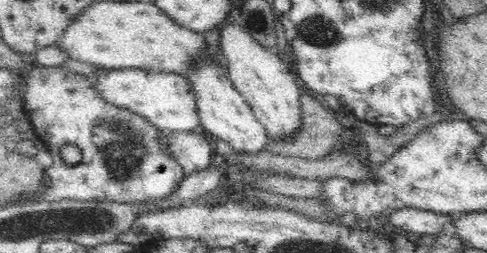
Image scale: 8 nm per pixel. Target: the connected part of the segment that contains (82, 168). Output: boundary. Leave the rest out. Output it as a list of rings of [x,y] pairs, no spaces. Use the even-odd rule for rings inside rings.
[[[41,66],[41,67],[29,67],[24,73],[25,81],[27,83],[26,94],[23,96],[24,110],[27,118],[33,124],[36,139],[52,154],[53,163],[48,169],[44,169],[44,177],[42,180],[43,191],[37,193],[34,196],[35,201],[58,201],[58,200],[82,200],[82,201],[109,201],[118,203],[149,203],[153,204],[156,200],[165,198],[171,193],[176,191],[177,186],[181,180],[184,179],[184,169],[178,162],[170,155],[170,150],[167,152],[162,149],[159,144],[158,138],[163,131],[155,128],[146,118],[127,110],[126,108],[119,108],[109,104],[102,96],[94,89],[94,83],[91,81],[91,77],[87,77],[77,72],[71,72],[68,68],[62,68],[62,66]],[[65,144],[75,144],[81,150],[82,158],[81,162],[77,166],[68,166],[61,158],[61,148]]]

